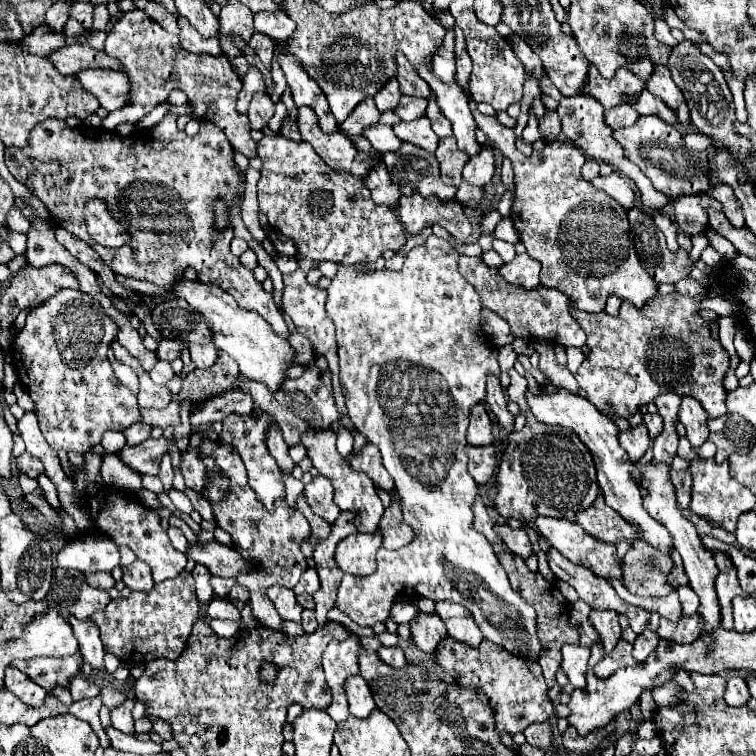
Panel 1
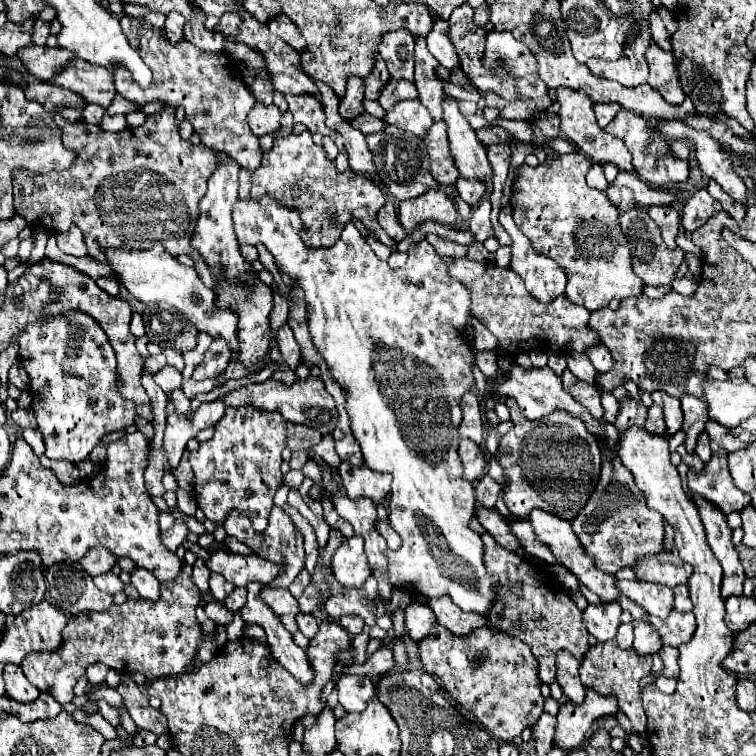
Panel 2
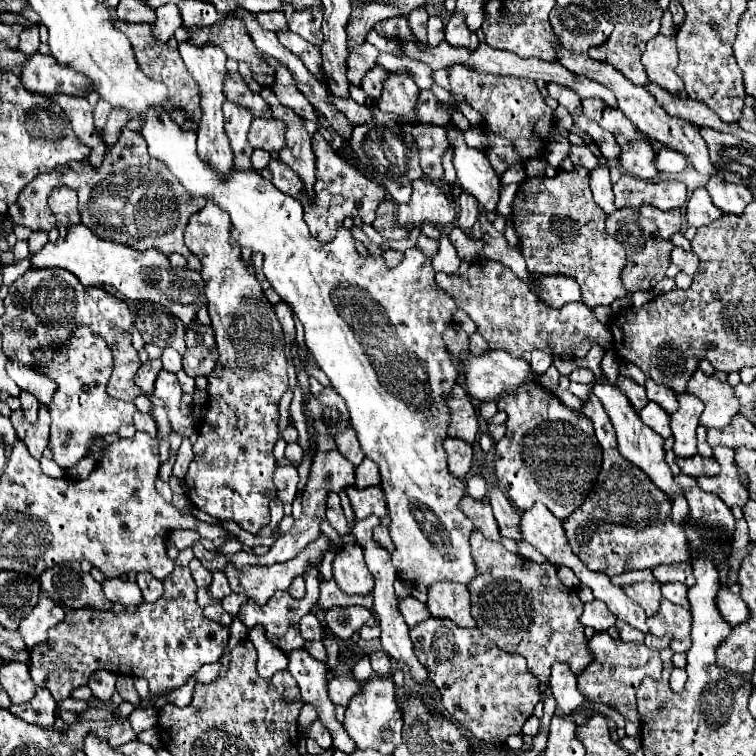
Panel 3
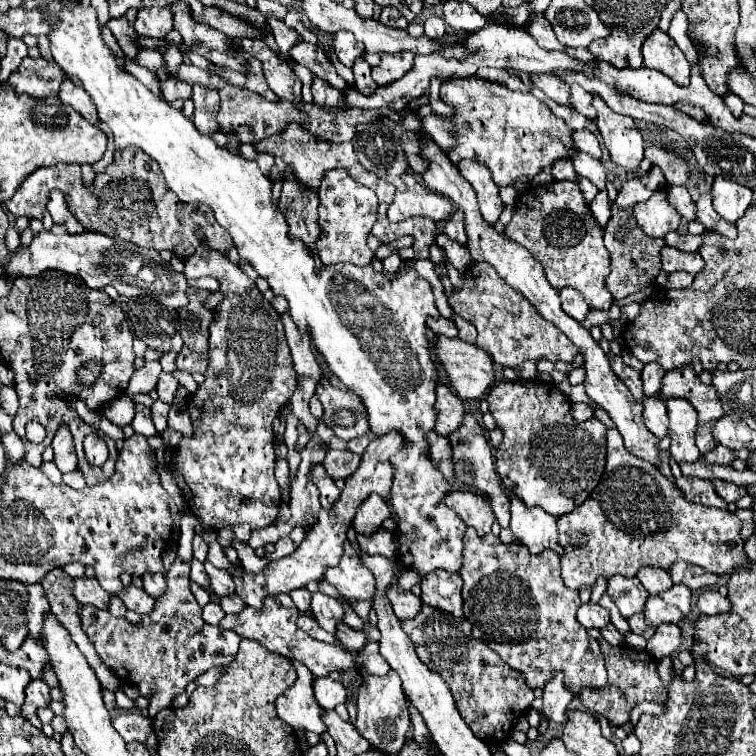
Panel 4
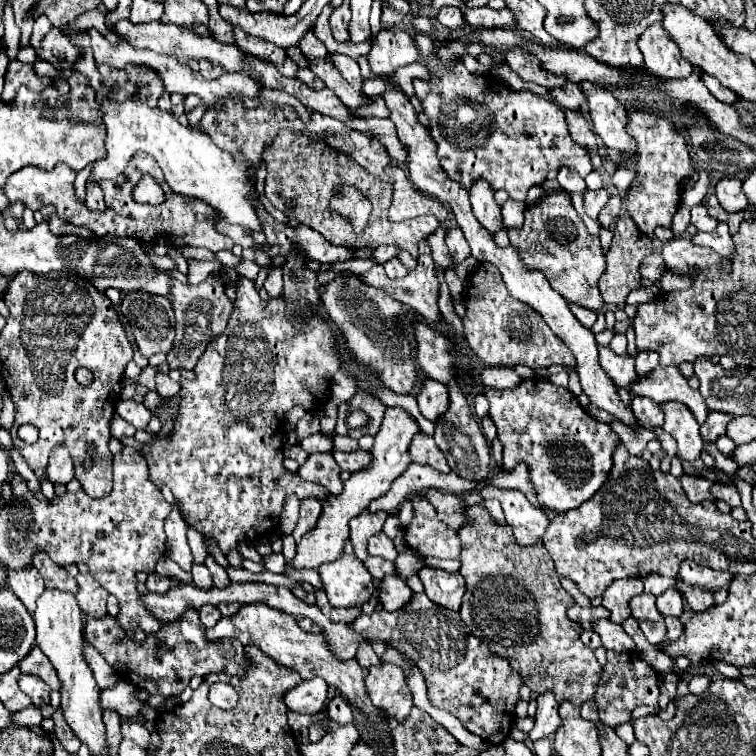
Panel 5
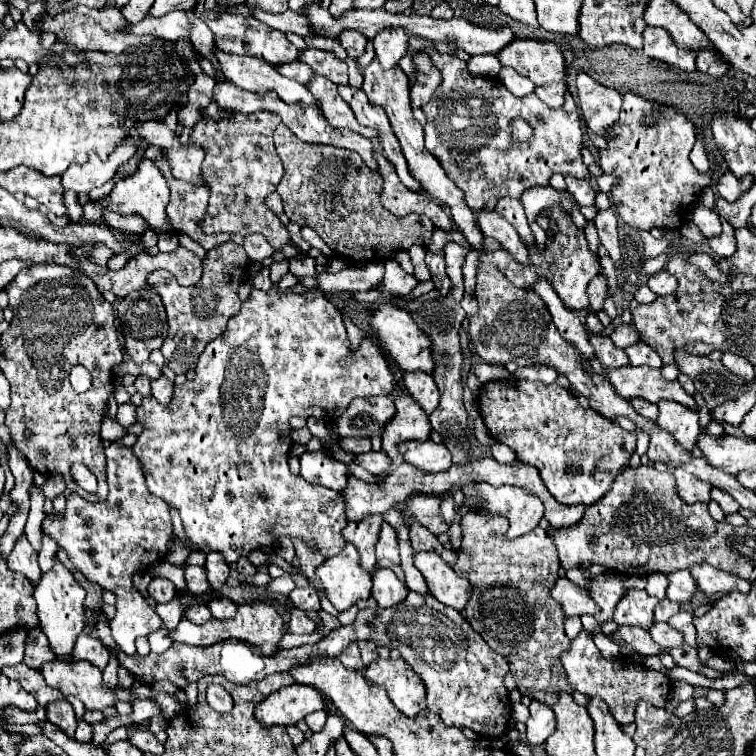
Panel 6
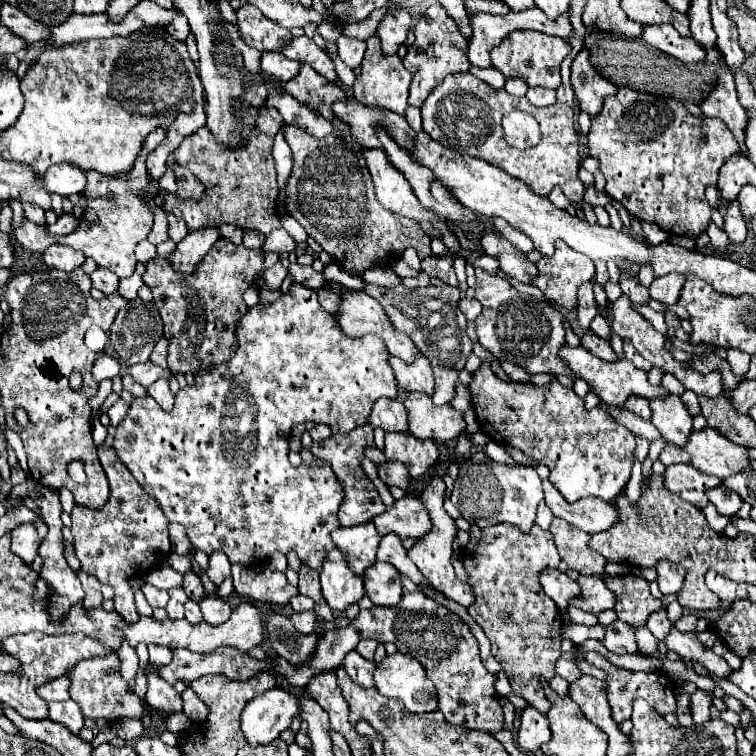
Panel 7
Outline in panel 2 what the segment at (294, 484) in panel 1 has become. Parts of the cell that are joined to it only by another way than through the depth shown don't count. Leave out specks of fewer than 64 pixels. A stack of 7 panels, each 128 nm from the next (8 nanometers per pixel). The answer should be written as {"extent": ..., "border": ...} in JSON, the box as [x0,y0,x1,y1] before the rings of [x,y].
{"extent":[284,504,318,574],"border":[[[288,504],[284,506],[284,512],[286,512],[286,514],[292,518],[292,522],[294,522],[296,526],[300,526],[300,530],[302,530],[304,548],[306,548],[306,568],[310,568],[312,574],[314,574],[314,570],[316,570],[316,560],[318,560],[318,544],[316,544],[314,530],[312,530],[312,526],[298,514],[298,510],[290,508]]]}

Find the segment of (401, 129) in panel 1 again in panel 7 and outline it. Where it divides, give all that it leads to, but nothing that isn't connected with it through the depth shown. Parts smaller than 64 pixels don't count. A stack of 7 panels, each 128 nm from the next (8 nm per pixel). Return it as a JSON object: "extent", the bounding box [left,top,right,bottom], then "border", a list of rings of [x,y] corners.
{"extent":[378,4,412,54],"border":[[[390,4],[386,16],[378,24],[378,36],[382,40],[382,52],[384,54],[396,54],[400,44],[406,42],[406,36],[412,26],[412,16],[408,10]]]}

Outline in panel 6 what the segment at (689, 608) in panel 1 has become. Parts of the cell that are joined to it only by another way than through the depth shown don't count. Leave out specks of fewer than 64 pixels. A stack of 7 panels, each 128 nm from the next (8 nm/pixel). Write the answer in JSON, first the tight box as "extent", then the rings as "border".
{"extent":[654,598,680,622],"border":[[[664,598],[664,600],[658,602],[656,608],[654,608],[654,622],[668,622],[668,620],[670,620],[674,614],[678,614],[678,612],[680,612],[678,604]]]}

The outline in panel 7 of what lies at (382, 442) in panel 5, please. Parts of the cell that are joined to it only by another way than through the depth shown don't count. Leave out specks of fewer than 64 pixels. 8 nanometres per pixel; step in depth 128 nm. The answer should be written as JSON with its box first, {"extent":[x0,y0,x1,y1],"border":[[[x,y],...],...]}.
{"extent":[404,392,466,442],"border":[[[410,392],[404,400],[404,406],[408,408],[410,434],[416,438],[448,442],[466,430],[464,416],[458,410],[448,404],[436,408],[432,396],[426,396],[422,392]]]}

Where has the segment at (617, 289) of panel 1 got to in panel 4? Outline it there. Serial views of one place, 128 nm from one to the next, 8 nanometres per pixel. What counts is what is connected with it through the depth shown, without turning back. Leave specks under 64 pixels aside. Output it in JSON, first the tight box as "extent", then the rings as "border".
{"extent":[504,180,614,310],"border":[[[554,180],[540,188],[528,188],[524,196],[518,196],[516,212],[504,234],[526,246],[532,256],[540,260],[552,288],[572,288],[580,292],[594,310],[608,310],[612,306],[614,298],[604,288],[604,280],[610,272],[610,256],[602,242],[602,230],[596,220],[592,220],[576,184]]]}

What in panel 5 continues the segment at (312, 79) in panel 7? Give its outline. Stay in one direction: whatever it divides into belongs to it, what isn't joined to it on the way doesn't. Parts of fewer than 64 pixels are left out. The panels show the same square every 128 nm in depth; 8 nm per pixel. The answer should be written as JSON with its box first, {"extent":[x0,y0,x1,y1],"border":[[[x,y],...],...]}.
{"extent":[346,118,406,164],"border":[[[354,118],[354,120],[348,120],[346,126],[352,130],[360,130],[360,132],[372,132],[374,138],[386,146],[386,150],[394,162],[398,162],[398,164],[406,162],[404,146],[400,144],[400,140],[396,136],[396,128],[388,118],[366,118],[366,120]]]}

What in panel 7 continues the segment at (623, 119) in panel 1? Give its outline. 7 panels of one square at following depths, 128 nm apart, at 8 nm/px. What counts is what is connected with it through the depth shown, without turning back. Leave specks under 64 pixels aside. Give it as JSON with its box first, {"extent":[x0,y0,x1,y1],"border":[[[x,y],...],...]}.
{"extent":[526,88,556,106],"border":[[[530,88],[526,92],[526,98],[534,106],[550,106],[556,102],[556,92],[554,90],[544,90],[544,88]]]}

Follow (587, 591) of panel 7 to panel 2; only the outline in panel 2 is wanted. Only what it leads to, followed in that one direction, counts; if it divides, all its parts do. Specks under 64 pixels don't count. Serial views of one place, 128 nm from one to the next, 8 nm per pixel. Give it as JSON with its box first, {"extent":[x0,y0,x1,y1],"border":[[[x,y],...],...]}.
{"extent":[616,582,672,620],"border":[[[618,582],[616,584],[624,596],[634,600],[638,606],[642,606],[648,614],[658,616],[660,620],[666,620],[672,606],[672,590],[664,584],[654,582]]]}

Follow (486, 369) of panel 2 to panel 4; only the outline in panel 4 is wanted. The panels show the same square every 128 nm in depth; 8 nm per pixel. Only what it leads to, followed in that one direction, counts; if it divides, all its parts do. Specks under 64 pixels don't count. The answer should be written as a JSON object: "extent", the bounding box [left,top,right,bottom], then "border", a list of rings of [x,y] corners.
{"extent":[452,314,476,342],"border":[[[452,314],[452,322],[456,324],[458,328],[458,338],[460,340],[466,340],[466,342],[474,342],[476,340],[476,328],[468,322],[464,322],[458,314]]]}

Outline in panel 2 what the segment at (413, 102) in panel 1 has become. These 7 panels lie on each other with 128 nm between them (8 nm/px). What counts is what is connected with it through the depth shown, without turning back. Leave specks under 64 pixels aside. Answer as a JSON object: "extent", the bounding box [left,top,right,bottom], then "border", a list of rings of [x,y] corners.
{"extent":[378,78,418,110],"border":[[[390,78],[390,80],[380,88],[378,104],[380,104],[384,110],[388,110],[388,108],[392,108],[392,100],[412,98],[412,96],[418,96],[414,82],[410,82],[410,80],[396,80],[396,78]]]}

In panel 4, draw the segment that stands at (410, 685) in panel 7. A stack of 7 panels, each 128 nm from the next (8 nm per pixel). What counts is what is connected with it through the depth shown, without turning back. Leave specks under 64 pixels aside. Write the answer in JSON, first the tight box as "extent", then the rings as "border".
{"extent":[356,670,410,754],"border":[[[390,670],[388,676],[366,676],[358,690],[358,718],[356,730],[364,736],[372,748],[384,750],[384,754],[394,754],[404,746],[406,734],[410,730],[410,714],[406,708],[404,694],[400,692],[400,676]]]}

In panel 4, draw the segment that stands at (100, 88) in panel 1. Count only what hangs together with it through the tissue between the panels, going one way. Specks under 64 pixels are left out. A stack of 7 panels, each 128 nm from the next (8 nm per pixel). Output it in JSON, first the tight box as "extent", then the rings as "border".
{"extent":[8,58,62,98],"border":[[[24,58],[18,66],[16,72],[10,74],[8,84],[18,92],[18,94],[28,94],[34,98],[42,98],[46,94],[42,94],[42,86],[44,80],[48,78],[48,96],[56,96],[60,82],[62,82],[62,68],[58,68],[58,64],[50,64],[44,58]]]}

